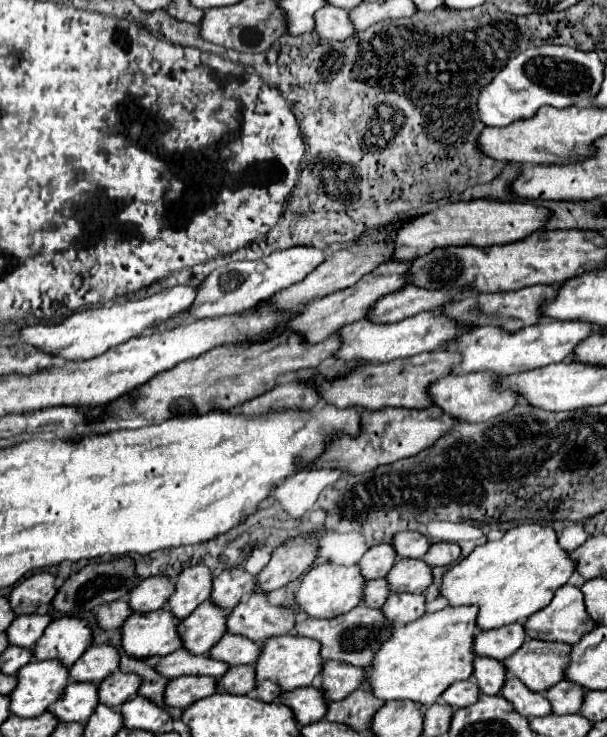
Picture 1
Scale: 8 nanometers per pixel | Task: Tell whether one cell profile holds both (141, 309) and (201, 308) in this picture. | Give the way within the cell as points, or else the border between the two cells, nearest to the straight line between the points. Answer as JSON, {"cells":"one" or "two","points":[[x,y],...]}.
{"cells":"two","points":[[158,330],[159,325],[169,323],[169,321],[182,316],[183,313],[190,311],[199,290],[198,284]]}

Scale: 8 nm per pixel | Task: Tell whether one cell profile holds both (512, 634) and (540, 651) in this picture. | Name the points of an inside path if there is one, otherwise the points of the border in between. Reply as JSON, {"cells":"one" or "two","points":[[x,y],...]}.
{"cells":"two","points":[[502,661],[512,656],[527,639]]}

